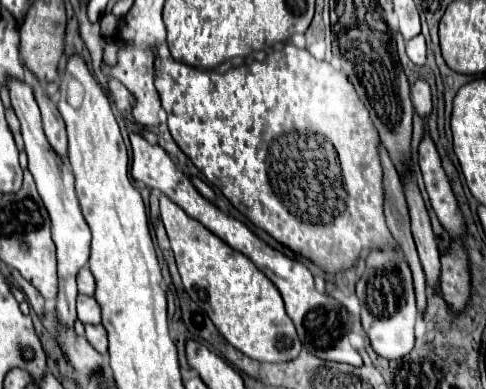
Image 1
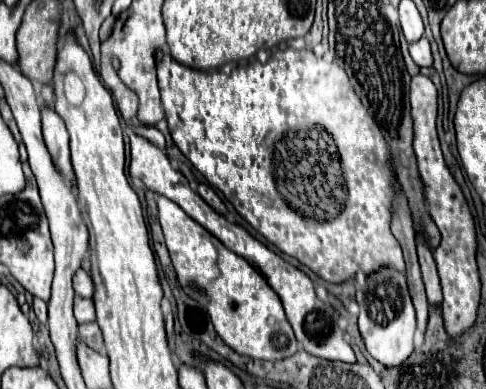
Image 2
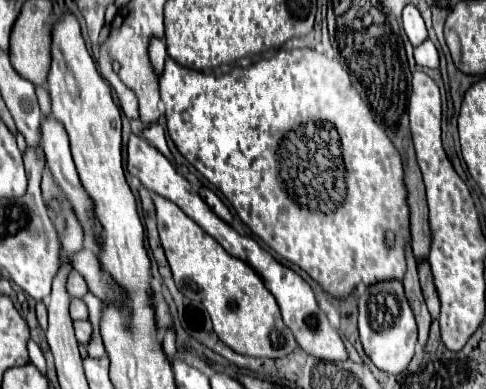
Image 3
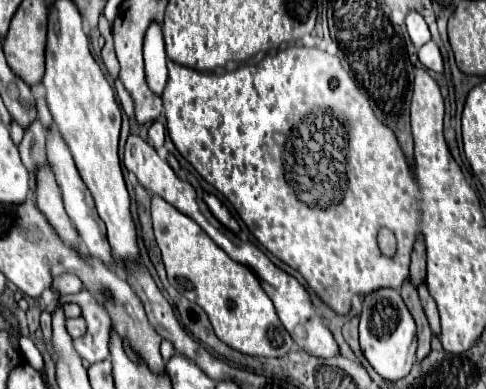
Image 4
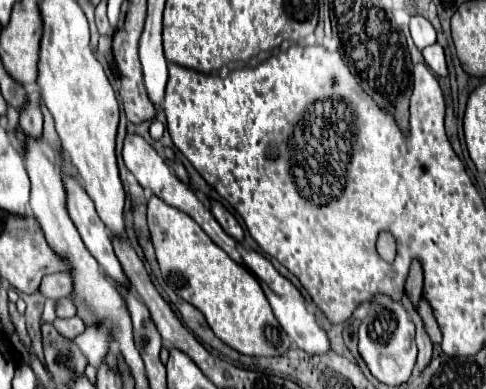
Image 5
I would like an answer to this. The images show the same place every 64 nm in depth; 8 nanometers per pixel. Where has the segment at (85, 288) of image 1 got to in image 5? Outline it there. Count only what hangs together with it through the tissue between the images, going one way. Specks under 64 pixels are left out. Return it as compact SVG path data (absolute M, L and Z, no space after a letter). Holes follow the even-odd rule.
M64 272L44 276L44 280L40 282L40 292L42 292L46 298L52 298L52 300L66 298L66 296L70 296L70 292L72 292L72 280L70 280L70 276L64 274Z

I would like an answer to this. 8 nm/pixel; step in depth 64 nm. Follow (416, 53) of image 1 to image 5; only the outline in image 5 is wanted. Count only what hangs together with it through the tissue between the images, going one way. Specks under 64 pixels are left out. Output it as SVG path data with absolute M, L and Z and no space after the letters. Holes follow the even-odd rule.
M432 44L428 48L422 50L426 64L438 74L438 76L448 76L448 66L446 66L446 58L444 58L444 50L440 44Z

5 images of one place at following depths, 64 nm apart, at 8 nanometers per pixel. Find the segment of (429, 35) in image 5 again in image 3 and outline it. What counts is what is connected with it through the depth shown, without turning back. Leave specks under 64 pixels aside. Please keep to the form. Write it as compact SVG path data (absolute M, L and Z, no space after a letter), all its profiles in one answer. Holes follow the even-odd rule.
M412 4L404 8L404 12L402 12L402 22L404 22L404 30L406 30L410 42L414 44L414 48L420 46L420 44L428 38L428 32L426 32L424 20L422 20L418 8L414 8Z

